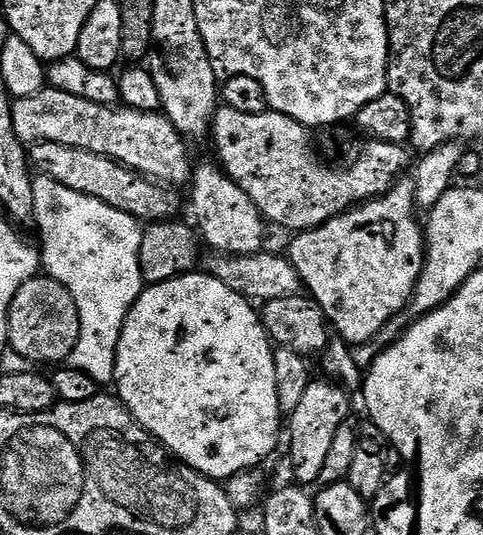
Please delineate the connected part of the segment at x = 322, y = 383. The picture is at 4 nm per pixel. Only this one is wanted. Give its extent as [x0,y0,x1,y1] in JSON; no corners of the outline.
[285,379,351,487]

